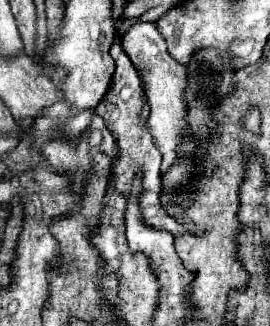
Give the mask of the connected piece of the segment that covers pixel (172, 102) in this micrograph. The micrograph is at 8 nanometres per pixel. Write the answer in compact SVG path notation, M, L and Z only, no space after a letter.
M135 22L129 28L129 32L121 38L121 46L123 46L125 54L131 58L133 66L137 68L137 72L143 80L145 96L147 96L147 102L149 102L149 108L151 108L147 122L149 122L153 138L157 140L159 150L163 154L161 172L165 172L175 162L177 146L183 140L183 128L185 128L185 124L183 124L183 108L185 108L183 90L187 86L185 66L181 66L179 62L175 62L169 56L163 36L157 32L155 24L151 24L151 22Z

